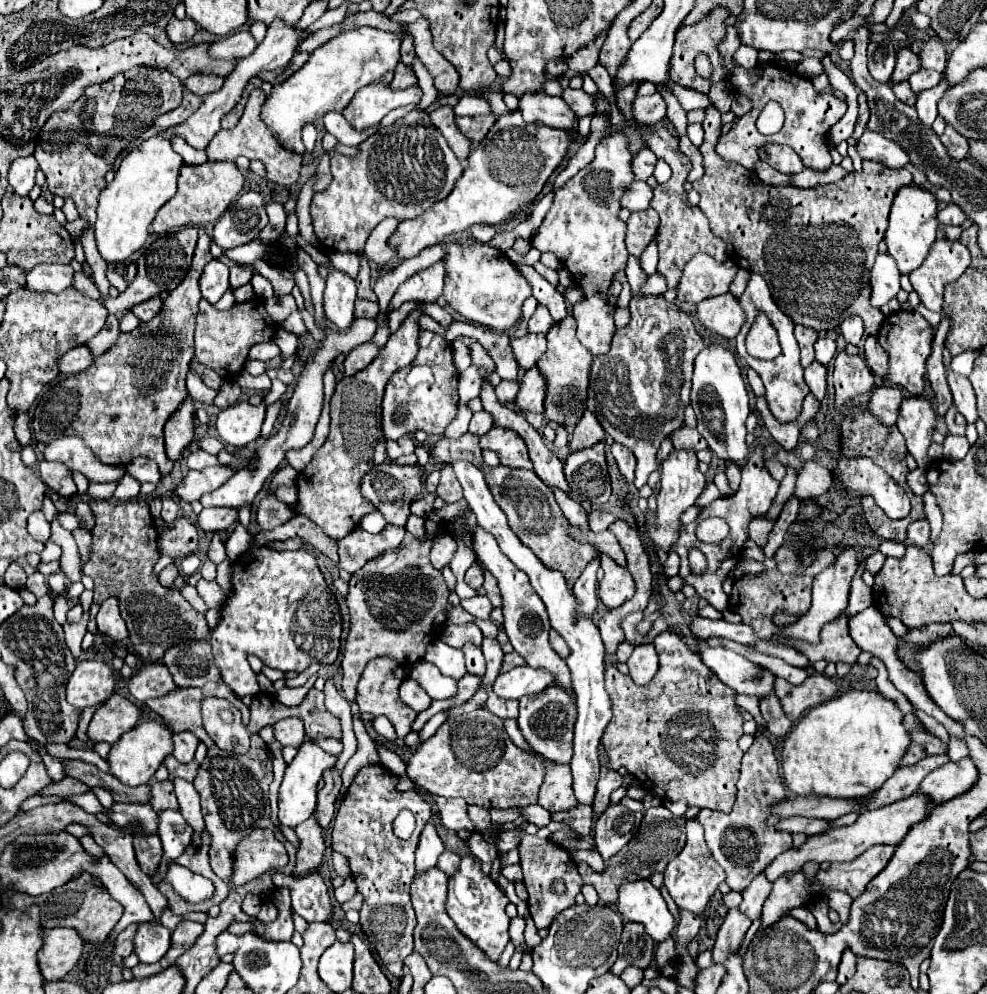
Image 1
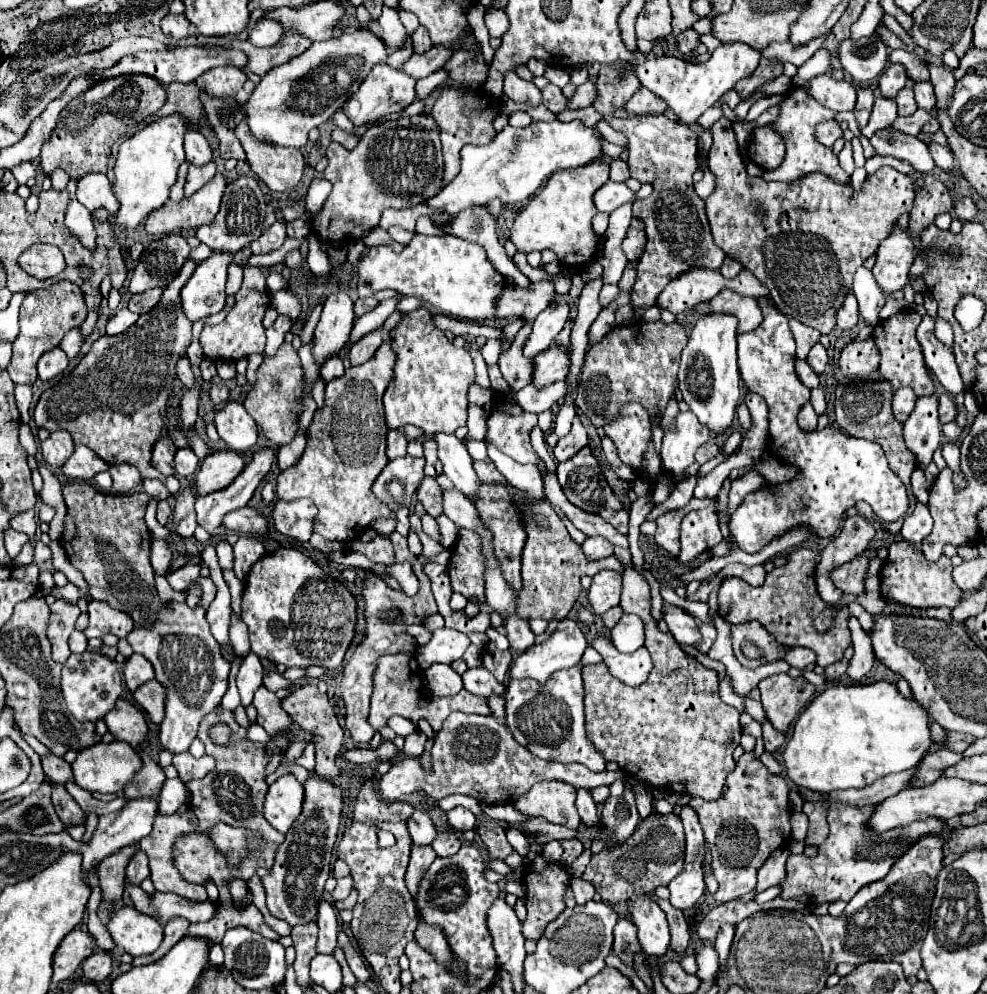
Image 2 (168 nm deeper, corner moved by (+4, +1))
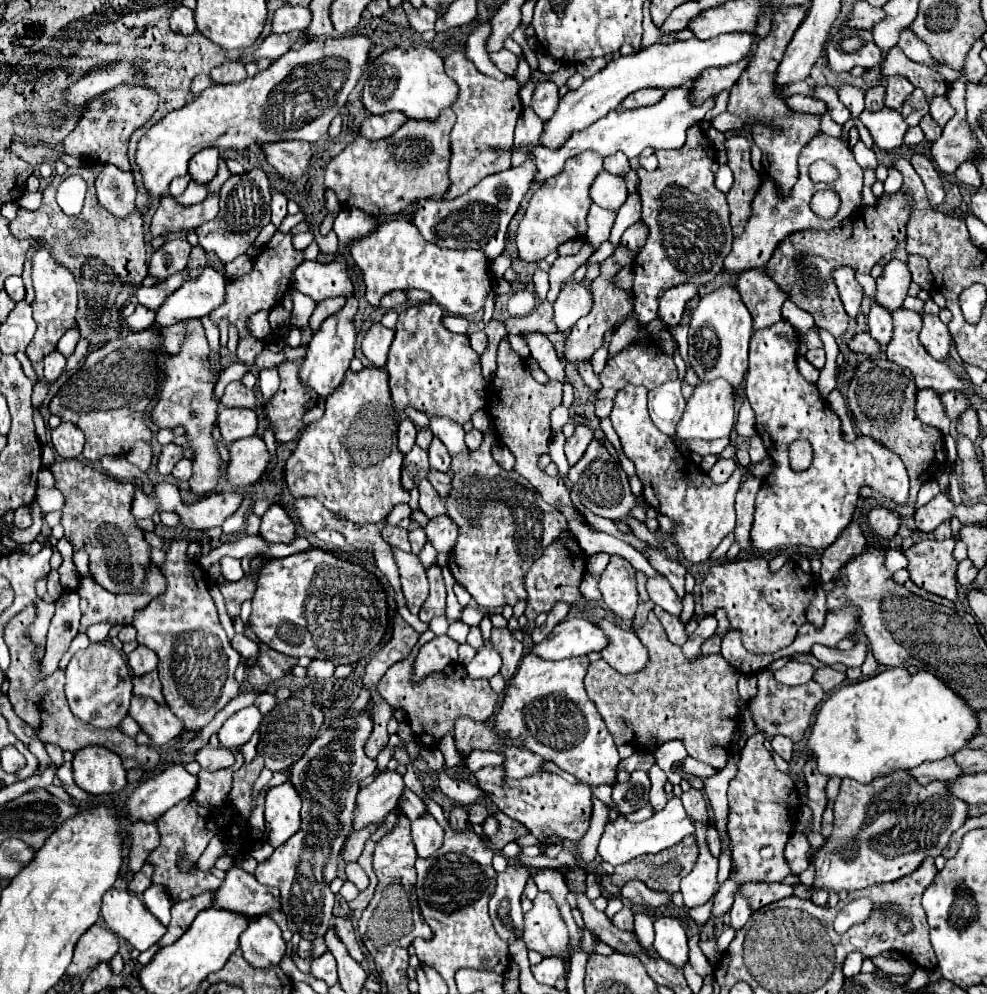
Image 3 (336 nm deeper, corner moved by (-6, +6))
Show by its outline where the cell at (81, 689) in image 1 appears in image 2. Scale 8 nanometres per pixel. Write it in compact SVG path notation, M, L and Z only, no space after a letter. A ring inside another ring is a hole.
M86 651L82 655L70 655L62 669L62 697L70 713L80 721L98 721L102 719L122 695L122 677L112 659L102 653Z

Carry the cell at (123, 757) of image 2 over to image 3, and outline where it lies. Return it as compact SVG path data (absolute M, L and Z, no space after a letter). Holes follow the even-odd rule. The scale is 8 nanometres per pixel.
M86 746L72 760L74 782L92 796L120 792L126 786L126 770L118 754L104 746Z

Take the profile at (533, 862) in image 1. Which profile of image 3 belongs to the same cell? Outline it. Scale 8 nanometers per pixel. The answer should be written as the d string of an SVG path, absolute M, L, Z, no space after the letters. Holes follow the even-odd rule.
M538 892L532 910L524 914L524 940L530 950L536 950L544 958L564 958L568 976L568 928L550 894Z

